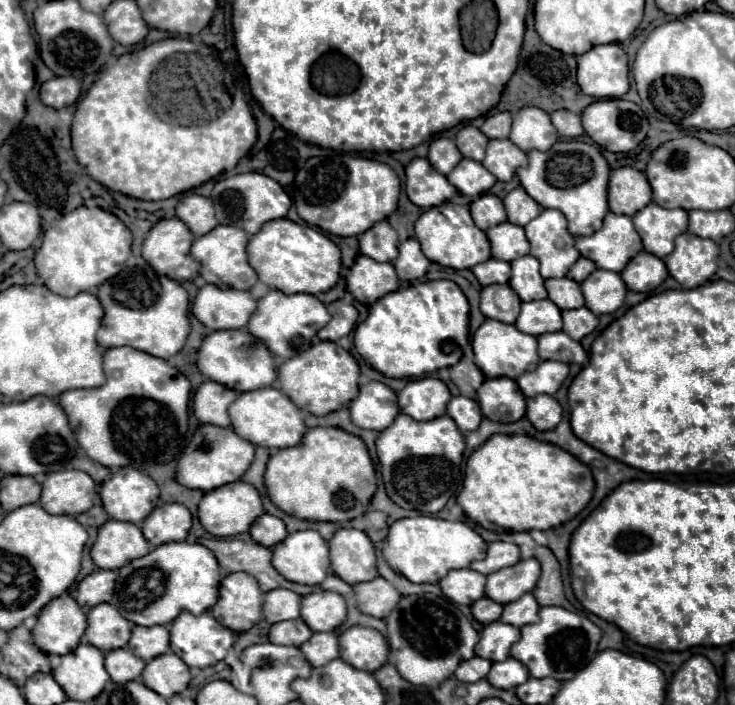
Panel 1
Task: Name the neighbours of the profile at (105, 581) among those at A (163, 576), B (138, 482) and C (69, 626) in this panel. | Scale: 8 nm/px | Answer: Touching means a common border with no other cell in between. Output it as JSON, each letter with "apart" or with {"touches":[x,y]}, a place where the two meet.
{"A":{"touches":[114,586]},"B":"apart","C":{"touches":[77,602]}}

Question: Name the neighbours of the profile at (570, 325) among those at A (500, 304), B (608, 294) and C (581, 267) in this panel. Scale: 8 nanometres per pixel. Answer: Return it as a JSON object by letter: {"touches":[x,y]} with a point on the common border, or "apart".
{"A":"apart","B":{"touches":[591,311]},"C":"apart"}

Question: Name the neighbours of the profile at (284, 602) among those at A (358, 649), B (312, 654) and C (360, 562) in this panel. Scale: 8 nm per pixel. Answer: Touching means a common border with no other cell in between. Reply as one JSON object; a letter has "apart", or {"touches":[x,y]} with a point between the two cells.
{"A":"apart","B":"apart","C":"apart"}

